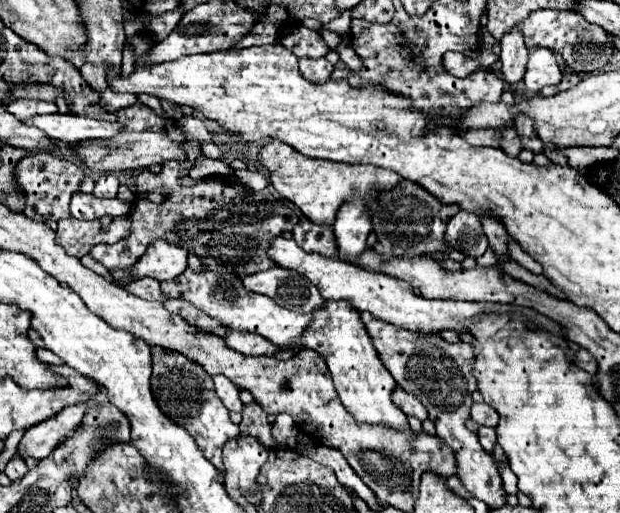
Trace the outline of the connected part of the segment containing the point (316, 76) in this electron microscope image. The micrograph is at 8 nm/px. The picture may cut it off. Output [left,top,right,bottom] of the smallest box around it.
[299,58,333,82]

